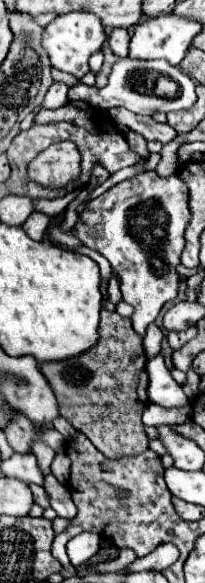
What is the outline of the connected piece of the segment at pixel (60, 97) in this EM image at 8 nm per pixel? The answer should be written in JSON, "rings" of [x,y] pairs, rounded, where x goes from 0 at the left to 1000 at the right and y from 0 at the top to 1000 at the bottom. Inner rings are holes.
{"rings":[[[263,141],[220,165],[215,182],[229,187],[278,187],[322,180],[332,175],[332,154],[337,149],[312,142]]]}

